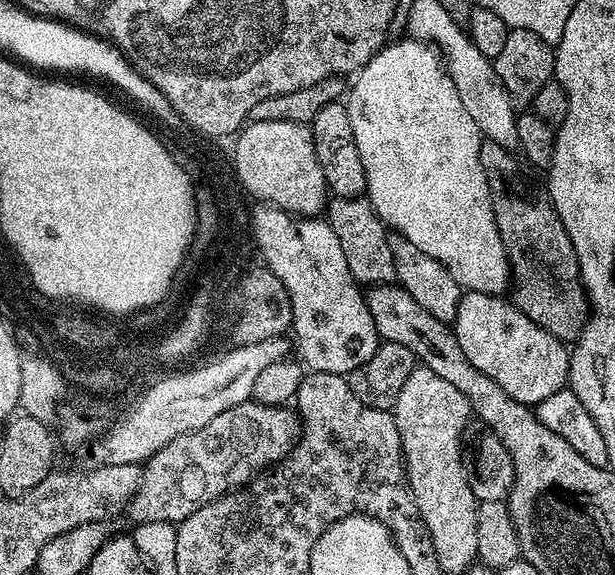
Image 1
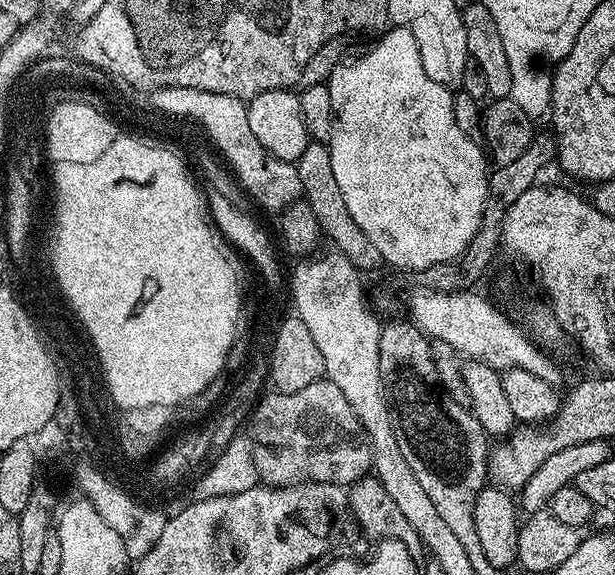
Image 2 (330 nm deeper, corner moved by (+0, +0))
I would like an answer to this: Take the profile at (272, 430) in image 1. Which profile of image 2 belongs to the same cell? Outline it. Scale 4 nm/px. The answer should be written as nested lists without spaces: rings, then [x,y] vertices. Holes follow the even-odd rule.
[[[327,378],[310,382],[303,390],[272,390],[261,395],[251,412],[251,424],[256,474],[265,485],[273,488],[295,484],[351,486],[369,475],[372,447],[368,445],[368,435],[362,422],[358,422],[358,414],[354,414],[354,406],[346,402],[346,394]]]

